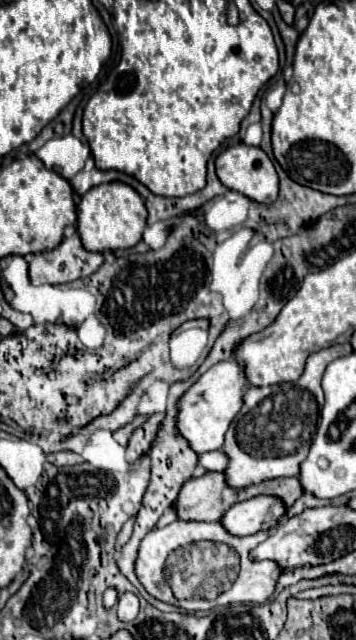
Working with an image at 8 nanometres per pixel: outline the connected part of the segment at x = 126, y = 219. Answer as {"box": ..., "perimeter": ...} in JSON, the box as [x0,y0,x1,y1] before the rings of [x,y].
{"box":[78,182,146,252],"perimeter":[[[108,182],[90,188],[78,204],[78,234],[90,252],[132,248],[142,240],[146,228],[146,206],[140,194],[124,182]]]}

